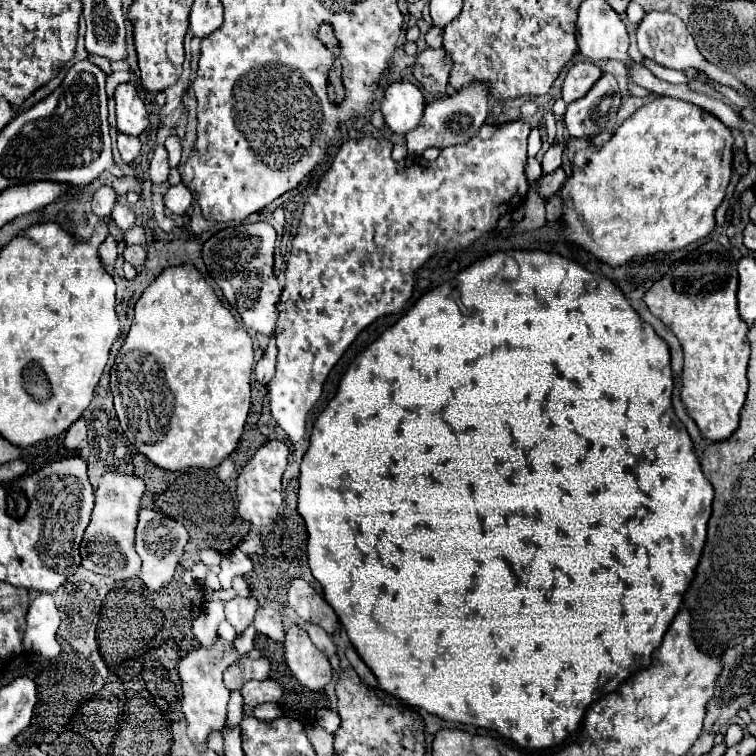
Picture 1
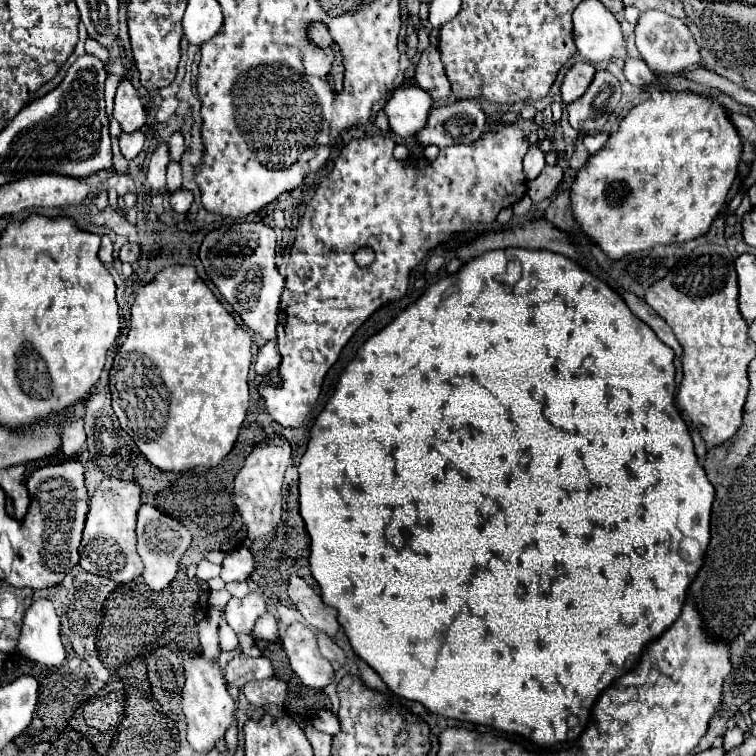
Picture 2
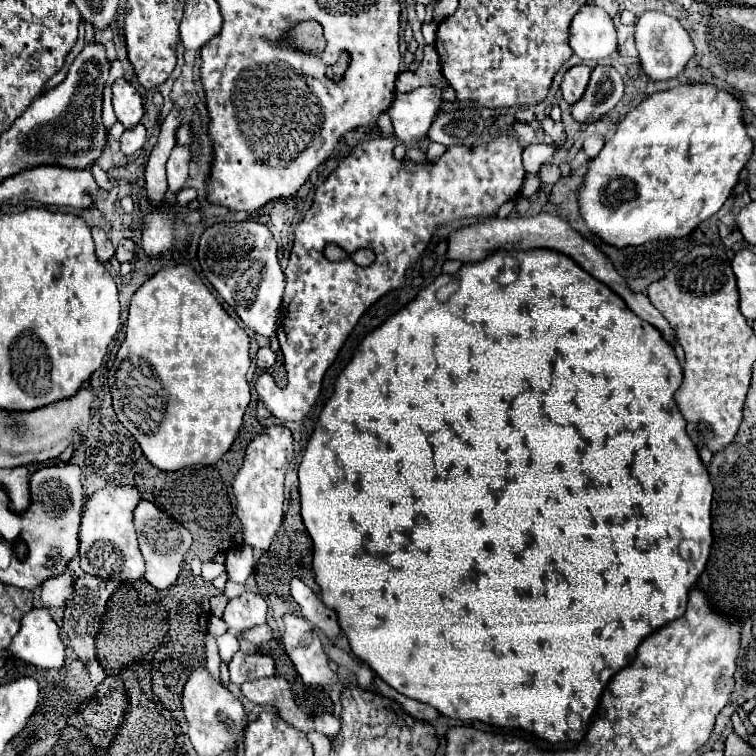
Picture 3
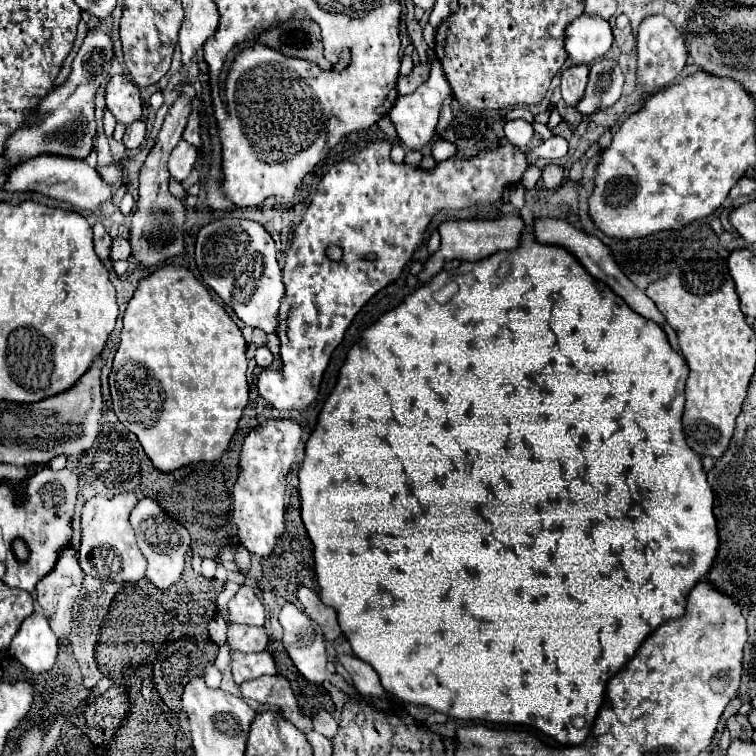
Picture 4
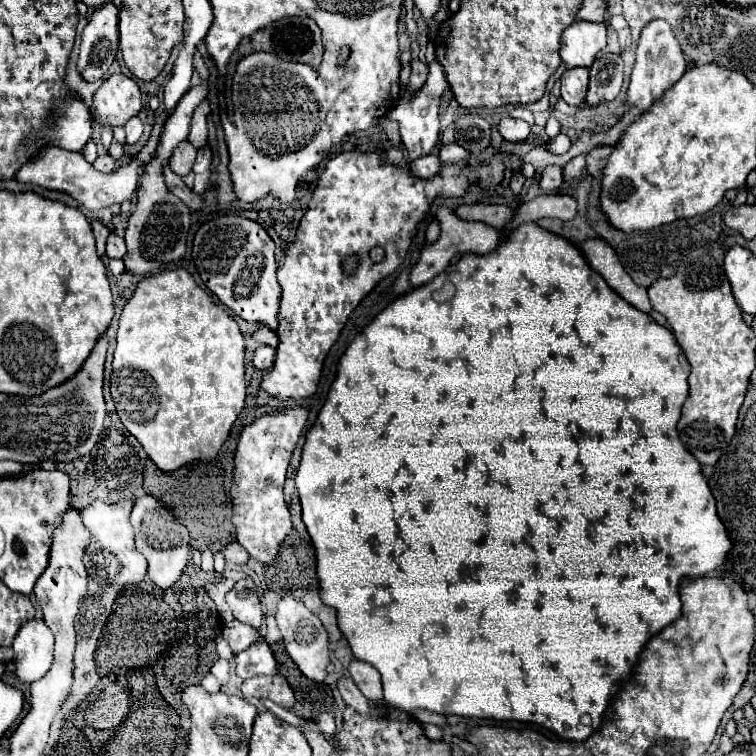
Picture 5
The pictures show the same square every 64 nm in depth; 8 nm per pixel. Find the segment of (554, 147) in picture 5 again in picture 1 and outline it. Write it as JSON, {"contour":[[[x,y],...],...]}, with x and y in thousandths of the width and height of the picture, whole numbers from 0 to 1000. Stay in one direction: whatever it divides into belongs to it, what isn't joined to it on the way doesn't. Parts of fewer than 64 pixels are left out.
{"contour":[[[698,209],[698,214],[696,214],[696,235],[698,235],[698,241],[706,241],[714,230],[717,230],[714,214],[709,209]]]}

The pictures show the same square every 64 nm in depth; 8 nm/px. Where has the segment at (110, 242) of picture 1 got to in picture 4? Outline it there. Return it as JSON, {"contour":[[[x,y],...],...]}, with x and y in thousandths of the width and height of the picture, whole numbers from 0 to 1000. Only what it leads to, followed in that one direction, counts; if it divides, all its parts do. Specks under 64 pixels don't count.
{"contour":[[[127,296],[124,299],[124,328],[127,328],[127,336],[132,339],[132,344],[143,341],[143,336],[146,336],[146,320],[148,320],[148,315],[138,304],[138,299]]]}

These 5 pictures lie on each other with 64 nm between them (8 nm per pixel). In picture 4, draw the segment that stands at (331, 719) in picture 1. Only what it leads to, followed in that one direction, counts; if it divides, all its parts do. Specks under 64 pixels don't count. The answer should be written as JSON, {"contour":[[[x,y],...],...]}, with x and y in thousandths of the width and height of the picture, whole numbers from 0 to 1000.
{"contour":[[[423,942],[421,947],[415,947],[415,966],[429,971],[431,976],[439,976],[444,971],[444,966],[447,966],[447,958],[434,942]]]}

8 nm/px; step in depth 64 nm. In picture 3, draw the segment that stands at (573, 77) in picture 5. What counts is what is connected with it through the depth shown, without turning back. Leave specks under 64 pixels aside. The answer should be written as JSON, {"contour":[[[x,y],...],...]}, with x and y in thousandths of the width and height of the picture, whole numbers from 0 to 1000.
{"contour":[[[765,85],[765,87],[757,87],[746,98],[746,106],[743,106],[741,119],[743,119],[743,127],[746,127],[746,132],[751,138],[762,138],[770,130],[772,119],[778,114],[778,106],[780,106],[780,95],[783,95],[780,87]]]}

